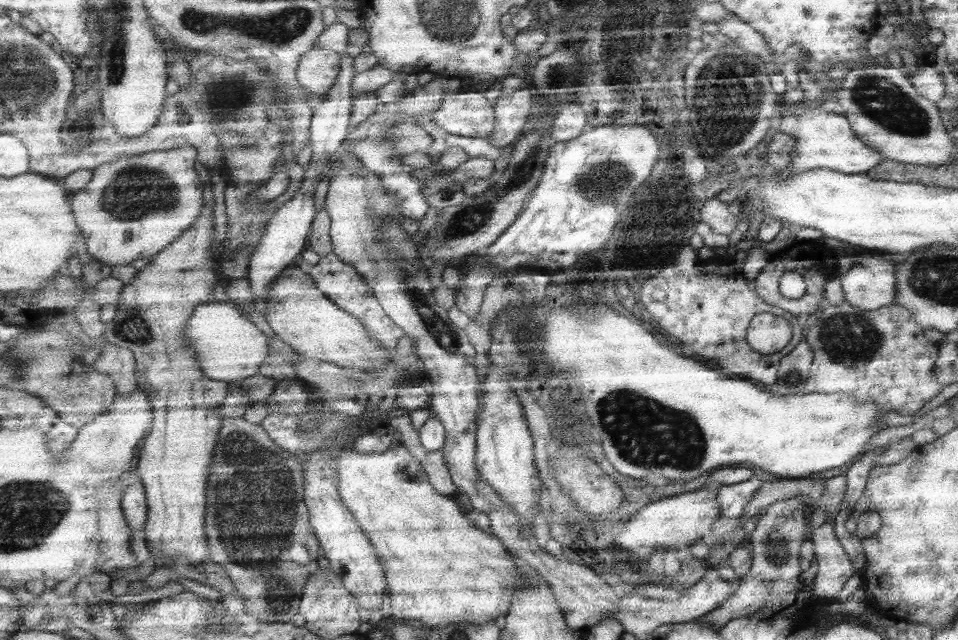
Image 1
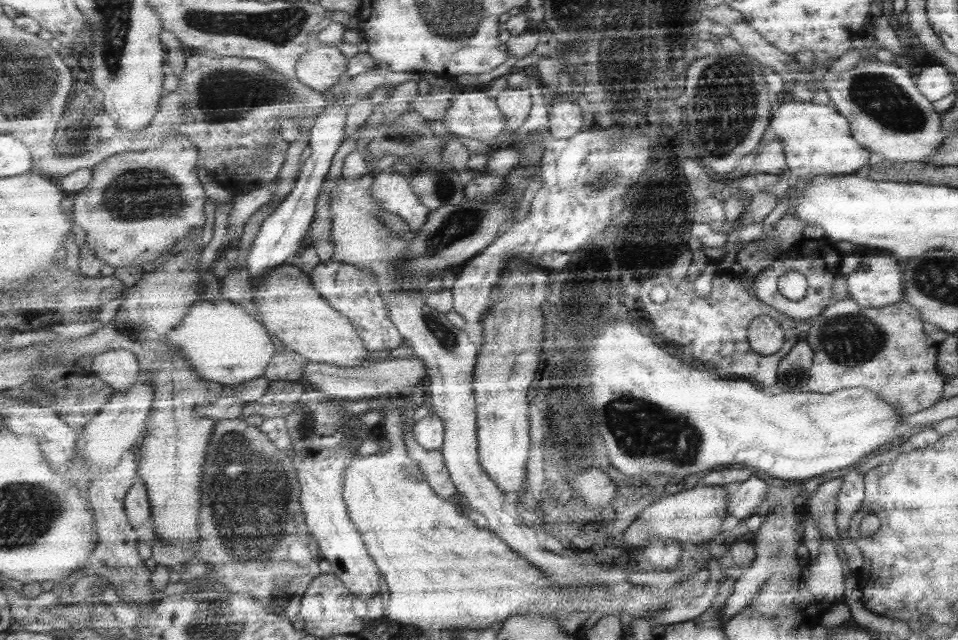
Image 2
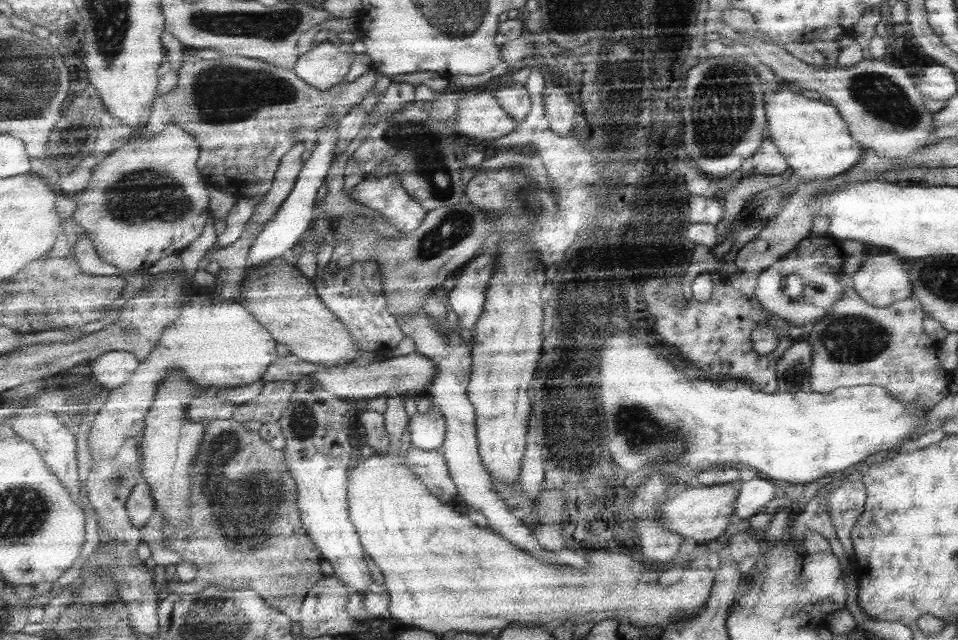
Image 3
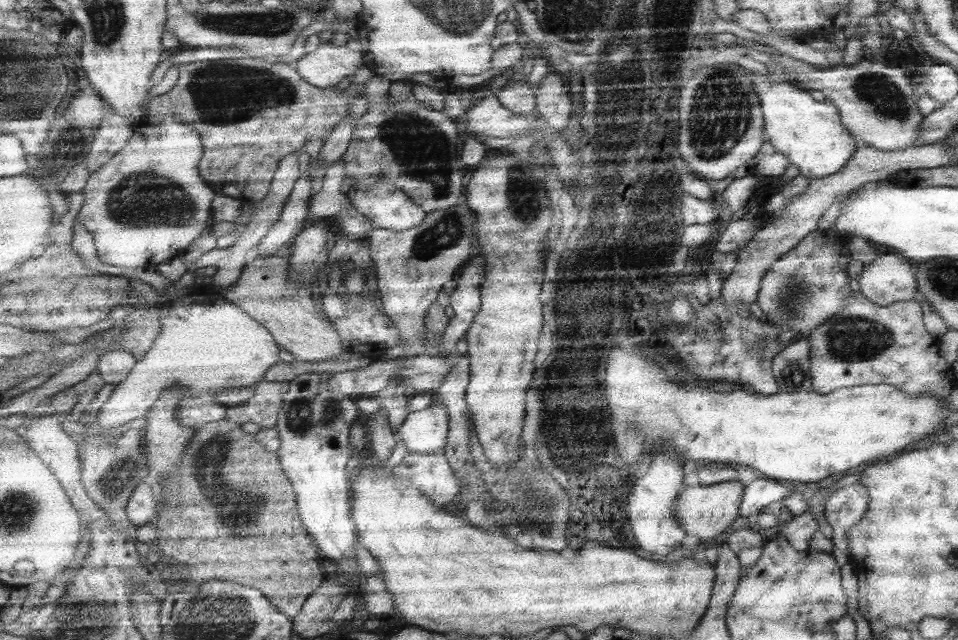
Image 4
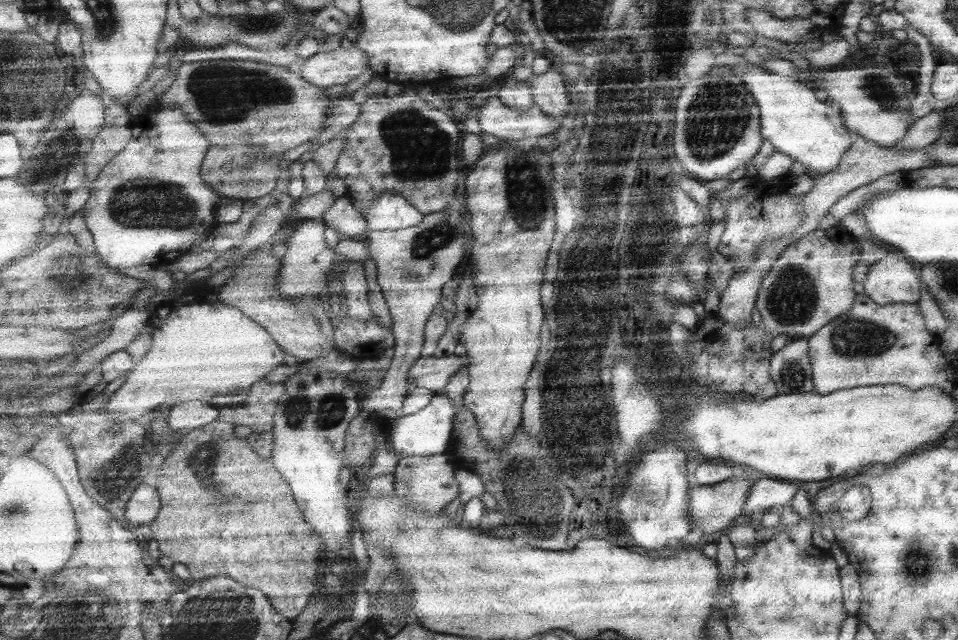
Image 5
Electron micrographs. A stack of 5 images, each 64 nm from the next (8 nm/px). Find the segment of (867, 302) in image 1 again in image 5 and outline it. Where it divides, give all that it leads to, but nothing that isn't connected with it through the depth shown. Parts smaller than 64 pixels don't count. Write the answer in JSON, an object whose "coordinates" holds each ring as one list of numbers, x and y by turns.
{"coordinates":[[887,254,871,264,863,280,863,294,877,306,917,304,919,288,917,272,901,254]]}

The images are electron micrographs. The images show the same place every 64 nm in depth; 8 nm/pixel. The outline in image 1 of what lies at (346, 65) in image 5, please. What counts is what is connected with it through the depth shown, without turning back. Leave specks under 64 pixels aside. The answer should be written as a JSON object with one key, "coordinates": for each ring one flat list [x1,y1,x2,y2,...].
{"coordinates":[[317,46,303,56,297,78,301,86,307,90,307,94,323,98,339,82,341,62,343,58,339,52]]}

